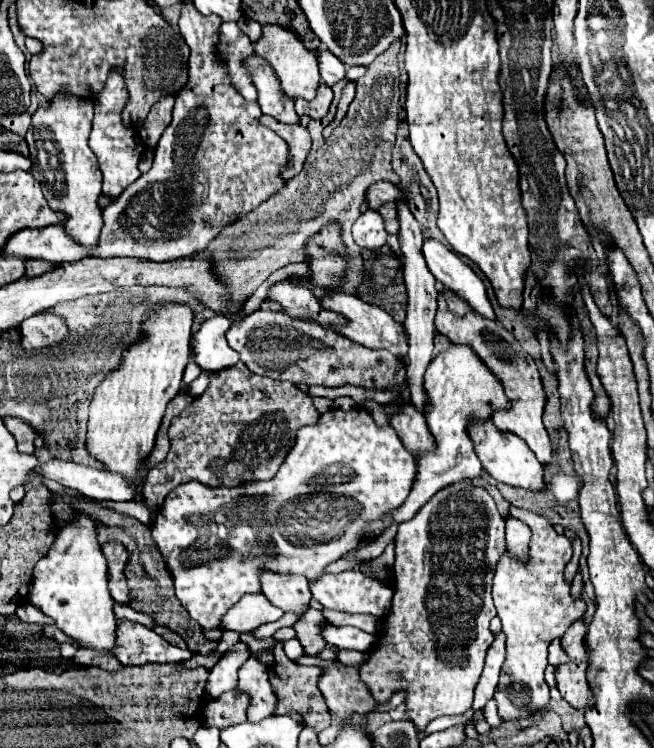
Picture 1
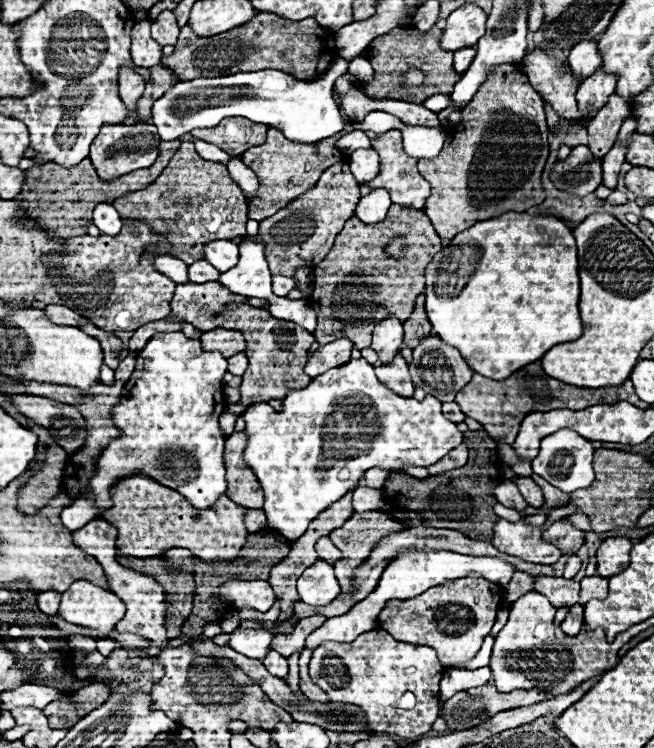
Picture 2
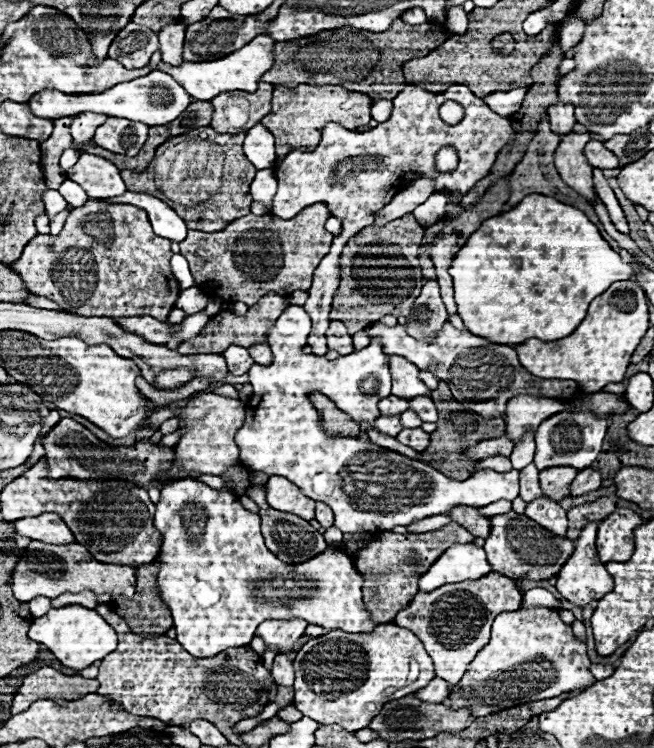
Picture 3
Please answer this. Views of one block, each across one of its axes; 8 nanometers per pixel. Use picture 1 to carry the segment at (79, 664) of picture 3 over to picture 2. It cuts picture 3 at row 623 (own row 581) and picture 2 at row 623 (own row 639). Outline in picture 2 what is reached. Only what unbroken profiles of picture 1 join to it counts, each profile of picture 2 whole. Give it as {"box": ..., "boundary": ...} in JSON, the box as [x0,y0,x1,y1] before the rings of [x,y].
{"box":[58,580,124,636],"boundary":[[[76,580],[60,600],[58,614],[76,626],[90,628],[102,636],[110,634],[118,620],[124,616],[124,602],[88,580]]]}

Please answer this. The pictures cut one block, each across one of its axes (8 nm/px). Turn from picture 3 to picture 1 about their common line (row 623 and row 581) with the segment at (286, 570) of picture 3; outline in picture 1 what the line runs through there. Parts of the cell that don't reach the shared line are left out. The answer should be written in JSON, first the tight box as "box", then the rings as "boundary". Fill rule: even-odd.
{"box":[150,408,416,630],"boundary":[[[332,408],[320,416],[316,426],[298,430],[294,448],[288,452],[284,464],[272,480],[242,484],[236,488],[206,488],[200,482],[186,482],[174,488],[164,498],[164,504],[150,526],[152,540],[156,540],[156,546],[160,548],[160,554],[164,556],[164,562],[174,578],[176,598],[188,610],[190,618],[204,630],[220,628],[222,616],[244,594],[256,594],[262,590],[262,570],[284,572],[288,576],[306,576],[314,600],[318,600],[324,608],[350,608],[338,612],[372,614],[376,618],[384,618],[392,604],[392,588],[366,578],[360,570],[328,574],[326,566],[338,558],[344,558],[348,552],[358,550],[370,526],[404,504],[414,480],[416,462],[402,446],[392,426],[376,426],[372,416],[368,416],[362,408],[354,408],[350,412]],[[314,506],[318,508],[312,510]],[[326,506],[336,506],[336,514]],[[220,510],[228,510],[230,514],[222,518]]]}

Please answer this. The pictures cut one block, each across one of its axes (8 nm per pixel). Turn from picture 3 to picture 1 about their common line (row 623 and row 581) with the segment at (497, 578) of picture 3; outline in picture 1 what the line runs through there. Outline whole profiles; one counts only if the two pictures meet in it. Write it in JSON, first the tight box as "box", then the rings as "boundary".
{"box":[360,482,506,732],"boundary":[[[456,482],[452,486],[442,488],[440,492],[436,492],[418,512],[414,518],[402,522],[398,526],[398,534],[396,534],[396,564],[394,564],[394,600],[392,600],[392,608],[386,616],[384,622],[384,630],[378,638],[376,648],[370,652],[368,662],[362,664],[360,668],[360,678],[362,682],[368,686],[368,690],[372,692],[372,696],[376,696],[378,704],[386,704],[392,700],[392,696],[398,690],[404,690],[406,698],[406,718],[416,726],[418,732],[426,732],[428,724],[440,716],[462,716],[466,712],[472,710],[472,700],[474,700],[474,688],[480,680],[480,672],[484,670],[484,656],[494,640],[494,634],[490,632],[490,620],[496,616],[496,608],[492,604],[492,576],[496,570],[496,564],[500,560],[500,556],[506,552],[506,540],[504,540],[504,518],[498,514],[496,504],[492,500],[492,496],[484,490],[478,488],[474,484],[466,484],[466,482]]]}

